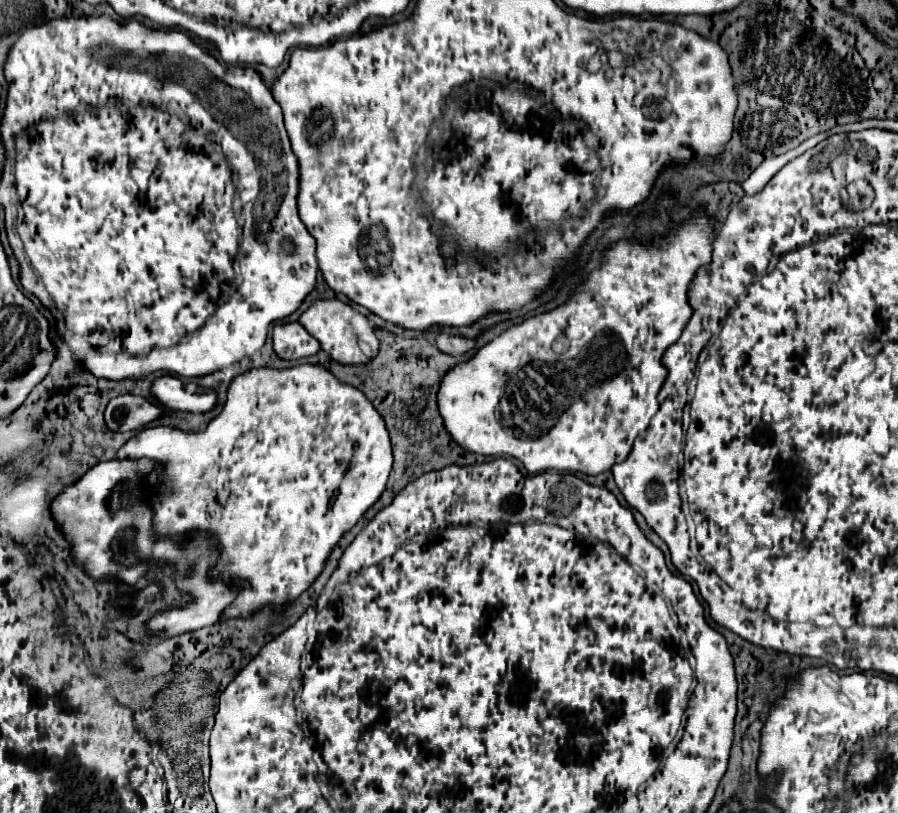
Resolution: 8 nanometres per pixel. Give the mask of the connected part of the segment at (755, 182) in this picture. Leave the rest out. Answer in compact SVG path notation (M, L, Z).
M820 132L818 136L812 136L812 138L808 138L804 144L800 144L798 148L794 148L792 152L786 152L784 156L776 156L776 158L772 158L772 160L764 160L764 164L760 164L760 168L756 168L756 172L752 172L752 176L742 184L744 192L746 192L748 196L760 192L760 190L768 184L768 180L770 180L780 168L784 168L790 160L798 158L800 154L804 154L808 148L816 146L818 142L822 142L824 138L828 138L830 134L832 134L832 132Z

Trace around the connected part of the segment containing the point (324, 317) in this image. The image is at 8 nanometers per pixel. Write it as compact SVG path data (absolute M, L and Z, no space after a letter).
M316 300L300 316L300 324L320 342L322 350L340 364L368 364L380 352L380 340L370 328L366 316L340 300Z

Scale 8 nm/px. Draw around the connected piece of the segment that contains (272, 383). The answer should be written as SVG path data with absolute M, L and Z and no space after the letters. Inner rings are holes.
M310 364L288 368L288 370L272 370L272 368L250 370L250 372L238 376L230 384L228 400L226 400L226 404L222 408L222 414L218 418L214 418L204 432L182 432L182 430L168 428L168 426L148 428L148 430L142 430L140 434L136 434L132 440L128 440L120 448L118 458L132 458L132 460L154 458L154 460L162 462L164 466L163 473L159 475L154 471L149 473L148 478L146 478L148 490L152 492L148 502L152 504L152 508L156 512L154 528L156 528L156 532L160 536L174 536L178 540L184 534L188 534L190 530L208 530L208 532L212 532L214 538L224 546L222 558L220 558L218 566L212 570L212 576L222 576L228 582L234 580L234 578L246 578L250 582L250 588L242 590L238 594L238 598L222 612L220 618L234 618L234 616L240 616L244 612L260 610L264 606L282 608L286 604L286 600L298 598L320 576L320 572L324 568L324 562L326 562L332 546L340 540L340 536L344 532L348 532L358 522L358 518L380 498L380 494L386 488L388 474L392 470L392 448L390 448L390 438L388 438L388 430L384 426L382 416L374 410L374 406L366 400L366 396L358 388L342 384L326 368L310 366ZM188 520L192 522L192 526L184 526Z

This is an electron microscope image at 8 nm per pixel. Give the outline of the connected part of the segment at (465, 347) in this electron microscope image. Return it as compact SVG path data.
M438 334L436 336L438 348L450 356L460 356L466 354L474 348L474 340L468 338L460 338L460 336L446 336L446 334Z

